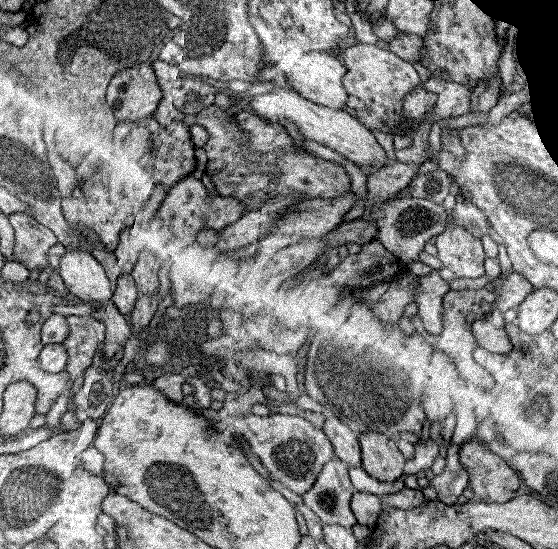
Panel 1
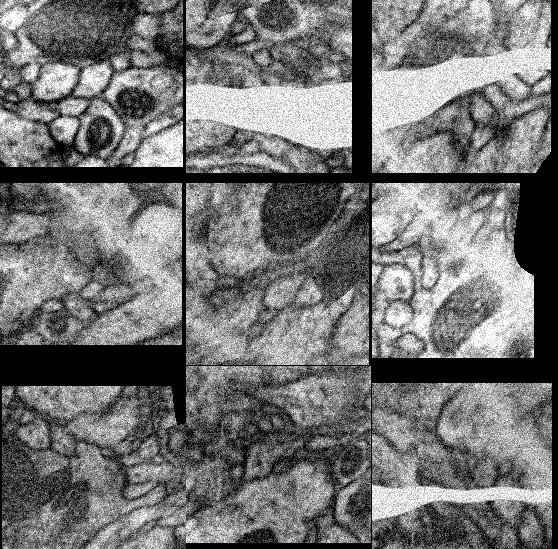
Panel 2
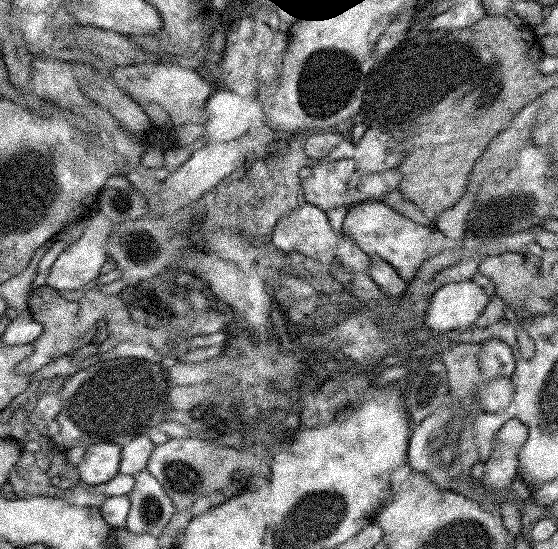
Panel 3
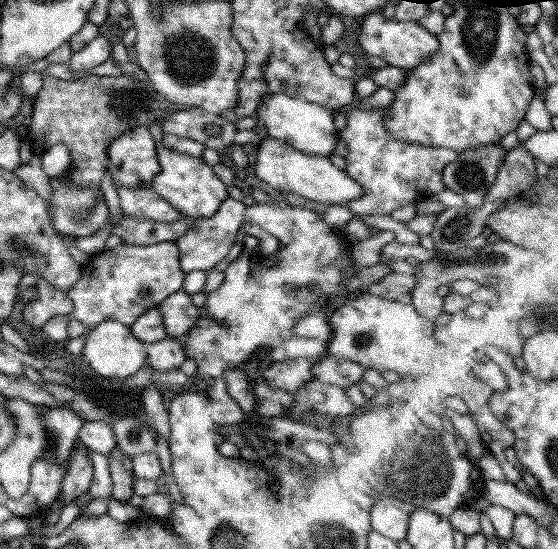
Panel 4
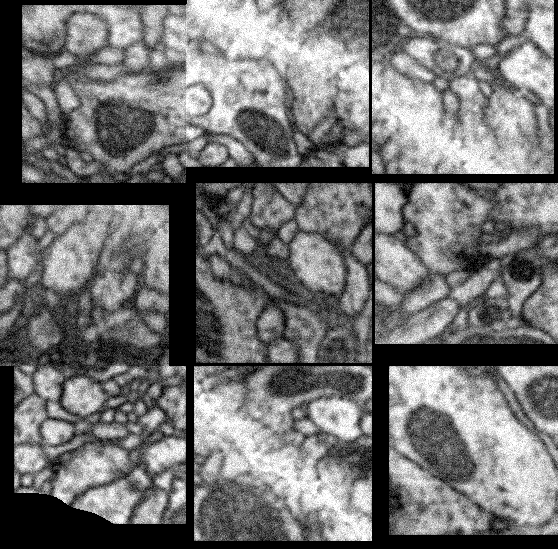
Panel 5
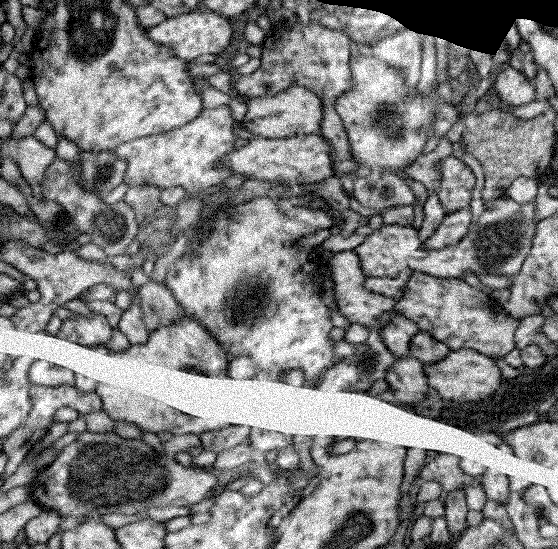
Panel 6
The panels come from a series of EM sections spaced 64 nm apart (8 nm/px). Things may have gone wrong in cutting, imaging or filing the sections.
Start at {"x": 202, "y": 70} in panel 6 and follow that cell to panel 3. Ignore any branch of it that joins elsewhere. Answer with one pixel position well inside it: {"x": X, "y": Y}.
{"x": 111, "y": 47}

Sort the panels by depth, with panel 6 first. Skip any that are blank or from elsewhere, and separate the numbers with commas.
6, 4, 5, 1, 3, 2

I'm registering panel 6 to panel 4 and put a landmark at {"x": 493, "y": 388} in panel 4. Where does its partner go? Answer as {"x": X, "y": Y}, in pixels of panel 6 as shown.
{"x": 33, "y": 387}

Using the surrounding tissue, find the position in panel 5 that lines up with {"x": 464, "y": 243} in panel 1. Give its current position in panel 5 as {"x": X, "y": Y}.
{"x": 340, "y": 406}

